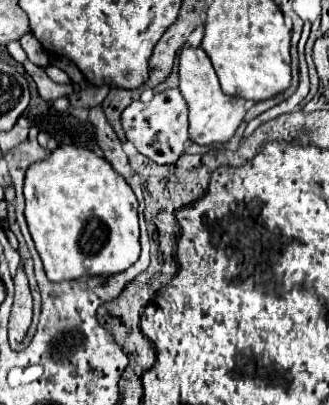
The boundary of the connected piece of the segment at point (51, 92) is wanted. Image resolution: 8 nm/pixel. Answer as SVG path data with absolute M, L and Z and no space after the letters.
M25 62L25 68L29 72L29 76L35 80L37 88L39 88L39 94L45 102L53 102L57 98L67 97L73 92L73 84L57 84L53 82L45 72L43 68L35 66L33 62Z

